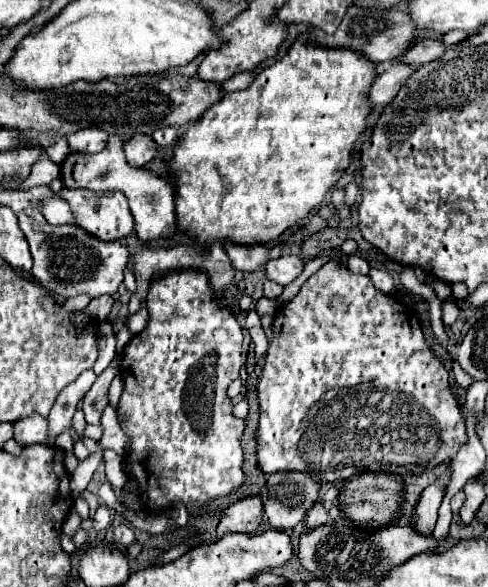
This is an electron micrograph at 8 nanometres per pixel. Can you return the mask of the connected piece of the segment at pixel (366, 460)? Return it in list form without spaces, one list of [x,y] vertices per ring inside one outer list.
[[[329,261],[325,263],[315,275],[311,275],[295,299],[275,313],[273,323],[273,337],[269,355],[263,365],[263,373],[259,377],[257,385],[257,401],[259,401],[259,427],[257,427],[257,467],[263,473],[275,473],[275,471],[303,471],[311,473],[317,481],[329,483],[339,479],[349,479],[359,473],[367,471],[385,471],[395,475],[409,475],[409,473],[423,473],[431,471],[433,467],[447,463],[453,459],[461,445],[467,443],[467,431],[465,431],[465,417],[459,409],[459,403],[449,387],[449,373],[443,367],[443,363],[435,357],[431,347],[425,343],[421,323],[411,307],[401,303],[397,297],[387,295],[379,289],[375,289],[369,275],[355,275],[347,269],[345,263]]]

